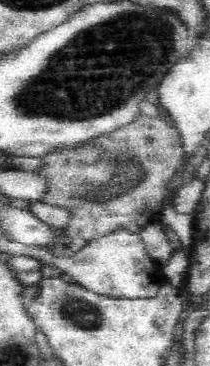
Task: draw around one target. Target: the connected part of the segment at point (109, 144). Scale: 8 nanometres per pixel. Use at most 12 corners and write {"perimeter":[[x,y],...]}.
{"perimeter":[[137,115],[39,157],[40,201],[96,240],[160,222],[185,147]]}

